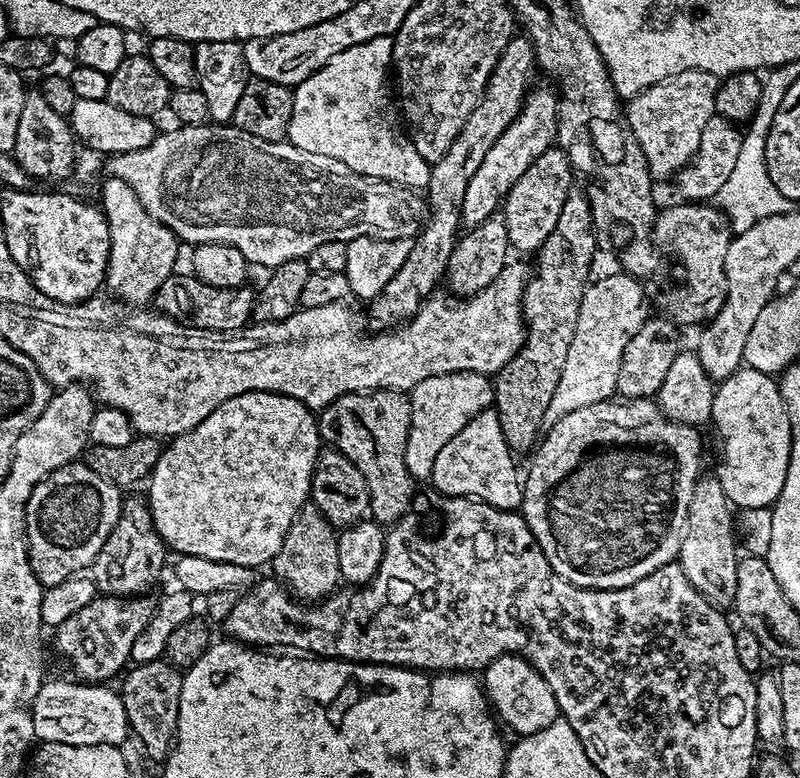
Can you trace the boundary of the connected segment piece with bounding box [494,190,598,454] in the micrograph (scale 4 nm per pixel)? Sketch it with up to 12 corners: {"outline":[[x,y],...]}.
{"outline":[[569,191],[524,288],[524,345],[494,376],[508,447],[535,449],[598,254]]}

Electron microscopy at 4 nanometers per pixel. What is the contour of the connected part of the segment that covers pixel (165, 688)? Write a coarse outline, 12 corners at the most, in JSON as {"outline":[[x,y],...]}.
{"outline":[[161,658],[129,667],[118,691],[131,735],[167,760],[184,678]]}

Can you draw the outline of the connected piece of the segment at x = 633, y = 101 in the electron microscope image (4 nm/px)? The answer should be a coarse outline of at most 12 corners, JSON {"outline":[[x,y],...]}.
{"outline":[[686,70],[627,101],[653,177],[696,159],[718,76]]}

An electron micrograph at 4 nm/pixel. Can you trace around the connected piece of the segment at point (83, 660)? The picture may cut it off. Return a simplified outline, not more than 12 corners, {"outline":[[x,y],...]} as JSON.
{"outline":[[97,595],[55,625],[71,675],[119,677],[154,600]]}

